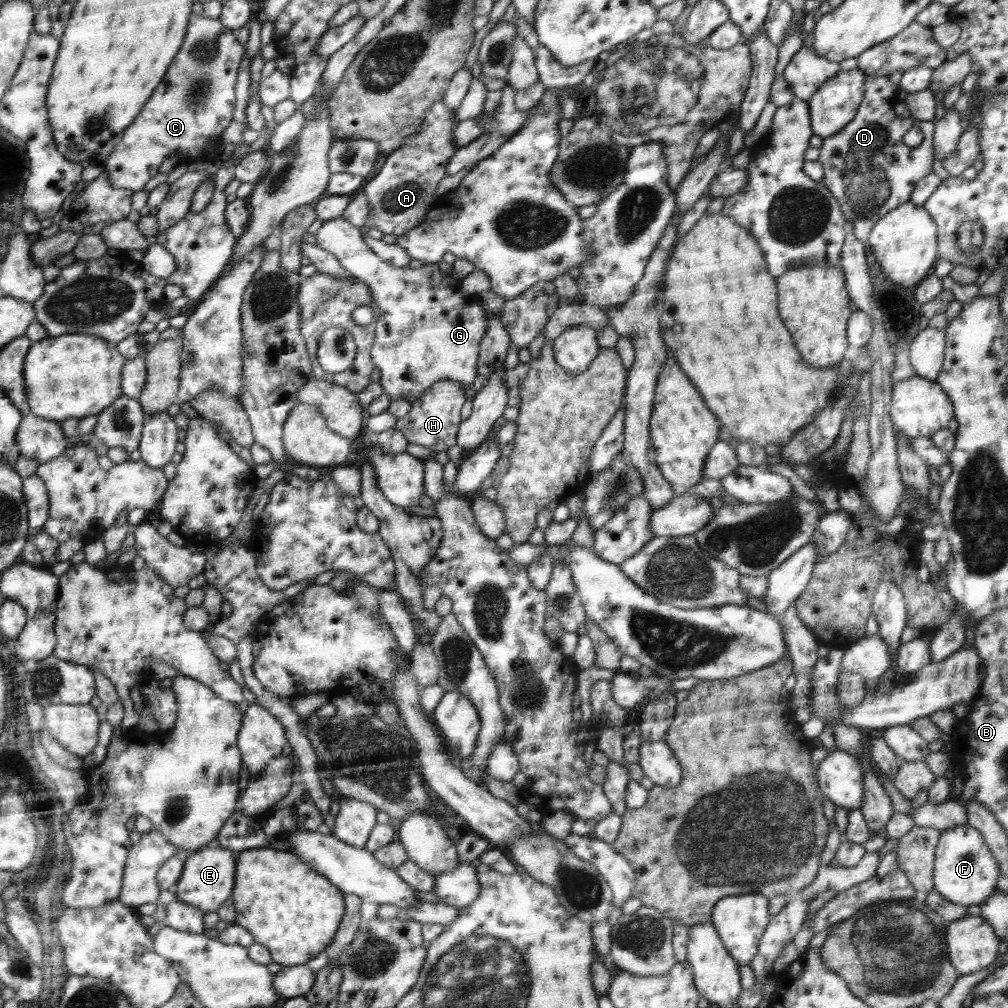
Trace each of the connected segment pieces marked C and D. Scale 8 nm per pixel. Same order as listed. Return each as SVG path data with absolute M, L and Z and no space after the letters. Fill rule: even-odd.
M194 11L191 15L192 26L187 26L188 42L183 42L184 50L179 51L180 58L176 58L176 66L167 70L168 78L160 82L160 90L156 90L156 98L148 102L148 110L140 114L140 122L136 122L136 126L132 126L128 134L123 134L124 142L120 142L120 150L116 150L116 154L110 154L106 162L102 162L103 170L110 174L110 181L115 188L144 190L144 184L158 174L160 164L168 156L176 156L178 165L212 162L221 158L218 138L234 116L234 84L240 60L244 56L244 45L237 41L234 32L229 31L219 19L208 18Z
M866 74L864 96L855 117L838 133L823 139L819 159L817 160L823 166L822 181L825 188L840 203L842 214L846 217L854 236L862 241L869 238L877 220L880 220L897 206L910 201L916 182L928 173L933 172L932 164L934 164L935 157L933 155L933 132L935 131L935 123L933 121L919 121L913 117L897 117L892 109L893 104L902 102L894 96L897 89L900 89L899 85L892 83L888 76ZM914 126L918 126L922 130L924 137L920 145L908 147L902 142L902 138Z

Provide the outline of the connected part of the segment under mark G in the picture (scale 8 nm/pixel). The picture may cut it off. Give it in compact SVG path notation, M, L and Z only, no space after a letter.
M343 216L335 218L334 220L323 221L322 226L320 226L311 240L320 248L331 252L351 276L362 279L370 286L372 293L374 293L374 305L376 308L376 318L374 320L375 342L371 350L371 357L375 363L375 368L380 370L381 377L379 382L384 390L384 394L387 394L391 401L405 400L412 404L423 397L433 385L436 385L437 382L443 380L455 380L456 382L464 382L468 386L472 385L474 378L476 378L476 360L479 360L479 346L482 344L482 340L487 334L487 316L485 310L482 310L482 306L476 306L476 304L470 302L468 298L452 298L454 294L460 294L460 292L462 292L462 290L460 290L461 280L458 280L457 277L454 278L452 273L442 274L438 267L438 263L426 263L419 268L400 268L392 266L391 263L387 263L384 259L381 259L371 247L367 246L367 243L364 242L363 235L360 233L360 229L357 226L350 224Z

